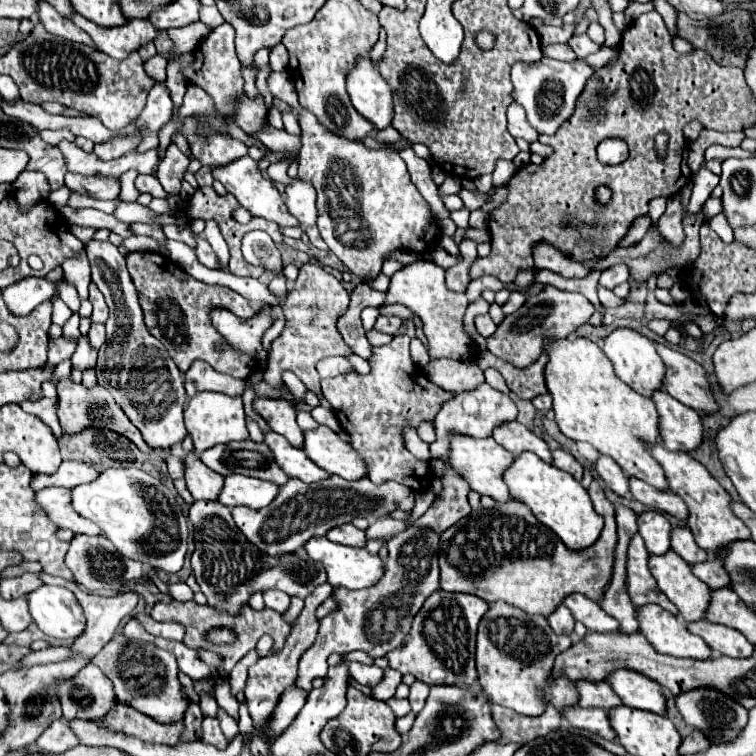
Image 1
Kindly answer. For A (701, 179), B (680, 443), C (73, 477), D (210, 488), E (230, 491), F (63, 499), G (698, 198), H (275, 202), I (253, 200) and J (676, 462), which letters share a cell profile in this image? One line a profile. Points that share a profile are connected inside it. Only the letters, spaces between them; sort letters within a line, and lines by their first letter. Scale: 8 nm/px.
A G
B
C
D
E
F
H I
J

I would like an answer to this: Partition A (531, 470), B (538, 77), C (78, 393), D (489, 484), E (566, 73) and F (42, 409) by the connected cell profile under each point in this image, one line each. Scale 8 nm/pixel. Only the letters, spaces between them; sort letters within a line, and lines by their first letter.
A
B E
C
D
F

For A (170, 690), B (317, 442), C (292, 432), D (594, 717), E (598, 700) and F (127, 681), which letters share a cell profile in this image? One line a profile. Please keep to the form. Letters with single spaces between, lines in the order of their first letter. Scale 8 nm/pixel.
A F
B
C
D
E

